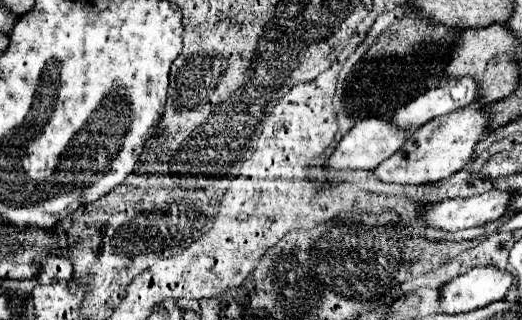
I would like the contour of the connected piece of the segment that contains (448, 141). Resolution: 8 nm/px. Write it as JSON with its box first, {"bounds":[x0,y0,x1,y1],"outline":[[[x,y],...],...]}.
{"bounds":[375,102,489,184],"outline":[[[473,102],[457,112],[447,116],[439,116],[419,130],[415,130],[403,148],[383,160],[375,170],[375,180],[389,182],[389,184],[427,184],[427,182],[441,182],[451,174],[459,172],[471,158],[473,148],[477,142],[487,134],[489,114],[481,108],[479,102]]]}

